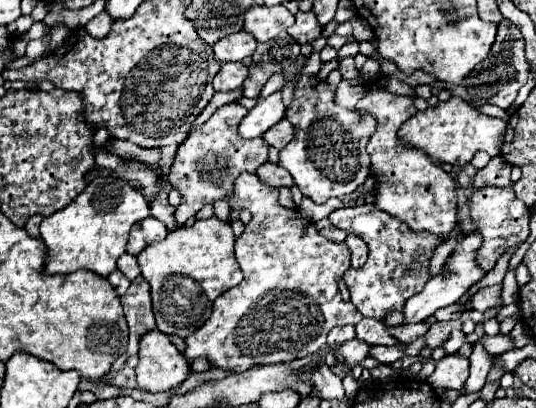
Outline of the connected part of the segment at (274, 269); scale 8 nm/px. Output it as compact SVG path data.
M243 173L235 181L235 191L229 199L231 209L249 209L253 219L245 225L241 237L235 239L235 257L243 269L245 279L231 291L223 293L215 299L213 313L207 323L185 339L187 359L207 357L213 367L221 367L225 371L243 371L251 365L261 363L277 363L277 361L293 361L307 355L317 353L325 341L327 333L337 325L357 325L363 315L341 299L337 277L343 275L349 263L349 249L345 243L333 243L319 235L315 223L305 221L297 209L285 209L277 203L279 191L261 183L255 175Z

